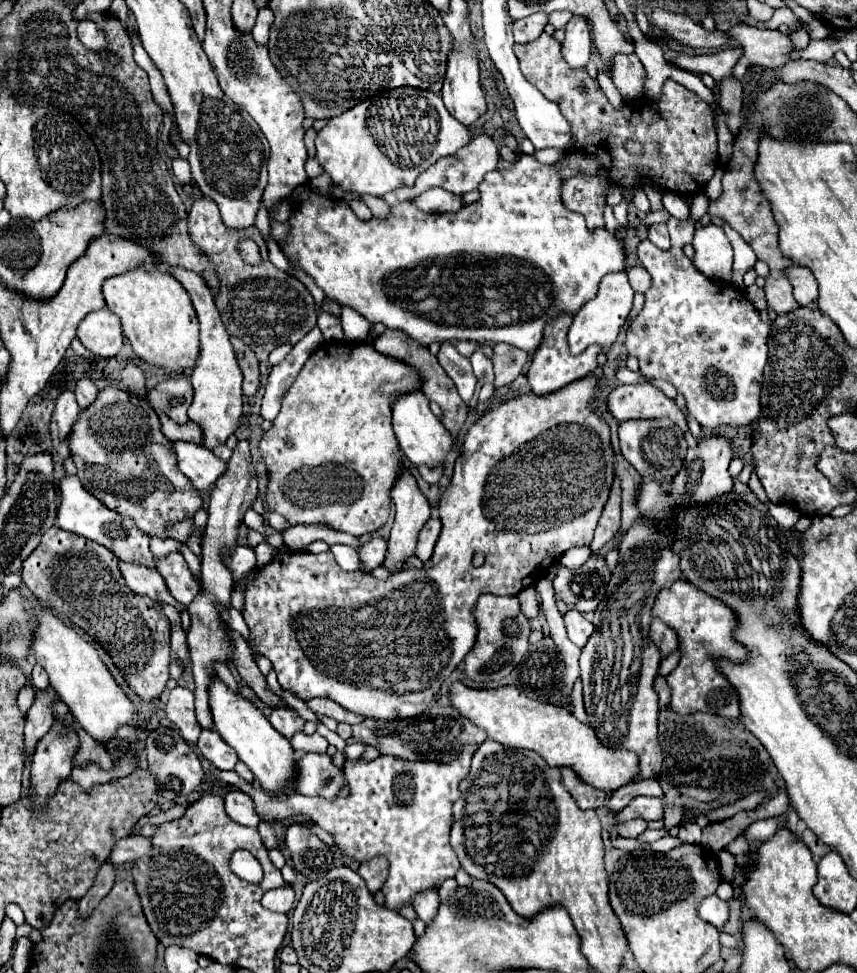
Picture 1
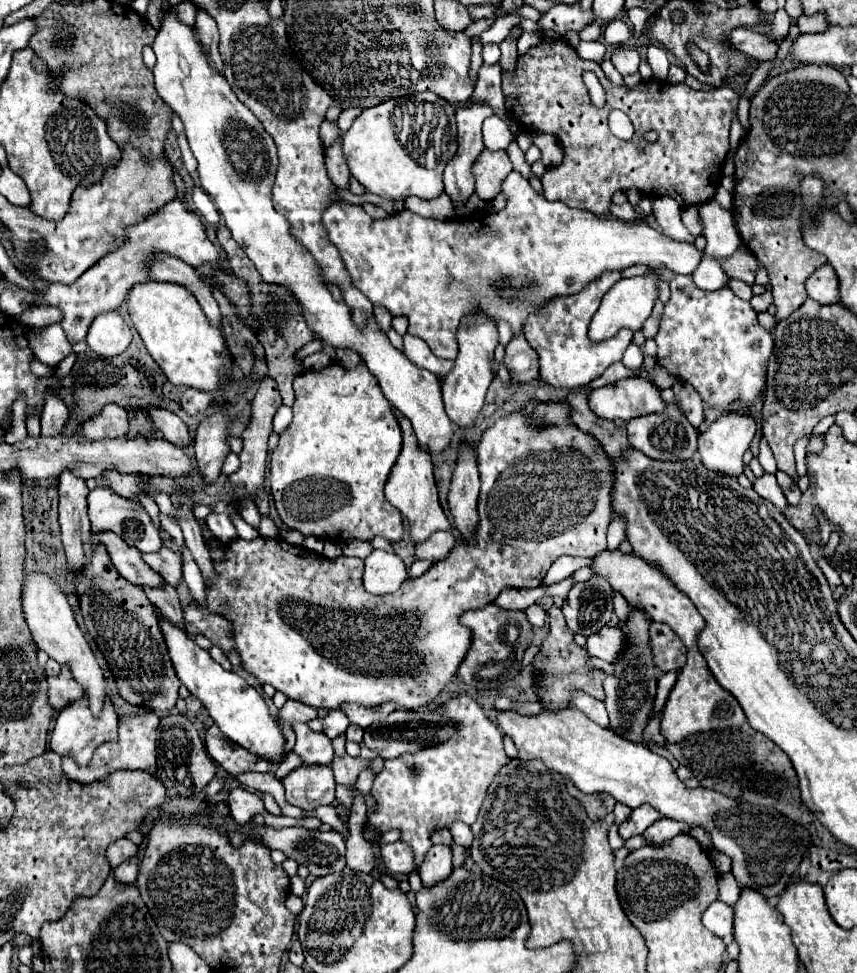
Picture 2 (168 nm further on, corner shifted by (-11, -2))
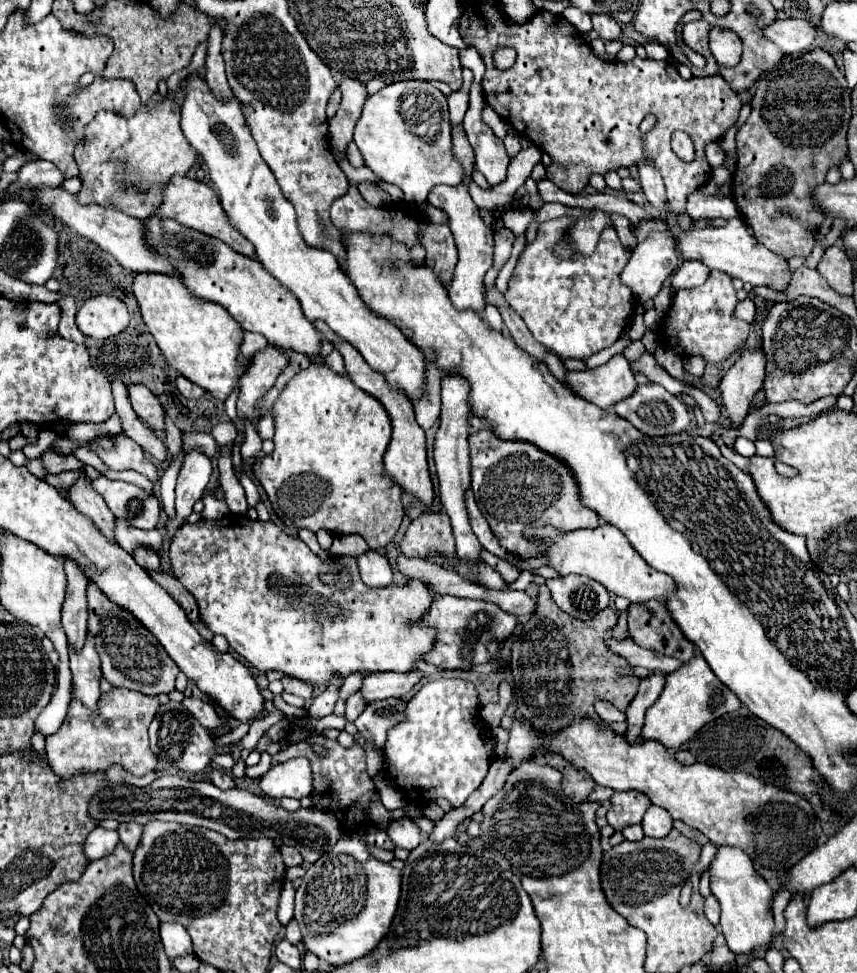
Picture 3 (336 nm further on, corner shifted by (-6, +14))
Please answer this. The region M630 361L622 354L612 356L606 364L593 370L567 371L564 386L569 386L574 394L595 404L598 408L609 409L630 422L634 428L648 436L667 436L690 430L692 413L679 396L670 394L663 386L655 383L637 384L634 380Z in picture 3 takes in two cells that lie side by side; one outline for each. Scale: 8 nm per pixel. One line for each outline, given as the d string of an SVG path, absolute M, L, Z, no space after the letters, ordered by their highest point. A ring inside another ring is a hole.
M616 354L593 370L567 371L564 386L598 408L612 410L617 402L634 393L637 387L634 378L630 361Z
M655 383L637 384L636 390L628 398L612 407L618 416L630 422L634 428L648 436L667 436L690 430L688 424L693 424L692 413L684 405L679 396L670 394L663 386Z

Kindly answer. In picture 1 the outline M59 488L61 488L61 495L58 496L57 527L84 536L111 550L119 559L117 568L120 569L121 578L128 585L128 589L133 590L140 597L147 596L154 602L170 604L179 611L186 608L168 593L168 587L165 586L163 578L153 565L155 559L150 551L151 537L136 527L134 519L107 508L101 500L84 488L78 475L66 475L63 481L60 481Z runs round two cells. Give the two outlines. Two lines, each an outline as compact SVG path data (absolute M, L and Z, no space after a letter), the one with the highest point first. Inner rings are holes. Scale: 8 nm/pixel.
M66 475L63 481L60 481L59 488L61 495L58 496L57 527L106 546L123 562L137 562L155 568L153 565L155 559L150 551L151 537L136 527L134 519L107 508L101 500L84 488L78 475Z
M117 562L121 578L124 579L128 589L133 590L140 597L147 596L157 603L167 603L182 611L186 607L180 605L168 593L168 587L160 573L155 568L148 567L137 562Z

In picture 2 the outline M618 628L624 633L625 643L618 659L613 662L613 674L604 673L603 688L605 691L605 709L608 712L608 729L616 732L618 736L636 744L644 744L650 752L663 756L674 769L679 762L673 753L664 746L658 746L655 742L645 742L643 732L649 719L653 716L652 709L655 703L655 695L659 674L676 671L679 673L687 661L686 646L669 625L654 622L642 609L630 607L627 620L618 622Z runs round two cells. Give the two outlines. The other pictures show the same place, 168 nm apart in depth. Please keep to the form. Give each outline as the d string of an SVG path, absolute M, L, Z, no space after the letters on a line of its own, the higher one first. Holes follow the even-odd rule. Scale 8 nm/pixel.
M630 607L627 620L618 622L618 628L624 633L625 643L618 659L613 662L613 674L604 673L603 688L605 691L605 709L608 712L608 729L616 732L618 736L636 744L644 744L650 752L663 756L669 761L674 769L678 768L679 762L673 753L664 746L658 746L655 742L645 742L643 732L649 719L653 716L652 709L655 703L655 695L659 677L658 668L652 657L651 645L649 645L649 628L652 619L642 609Z
M654 622L649 628L652 657L659 674L676 671L679 673L687 661L686 646L669 625Z

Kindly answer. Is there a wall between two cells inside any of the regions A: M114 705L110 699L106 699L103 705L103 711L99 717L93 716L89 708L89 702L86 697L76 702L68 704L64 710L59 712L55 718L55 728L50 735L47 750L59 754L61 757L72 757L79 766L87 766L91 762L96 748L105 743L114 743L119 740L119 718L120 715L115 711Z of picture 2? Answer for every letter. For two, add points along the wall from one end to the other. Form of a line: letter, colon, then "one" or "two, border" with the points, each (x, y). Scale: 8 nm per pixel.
A: one

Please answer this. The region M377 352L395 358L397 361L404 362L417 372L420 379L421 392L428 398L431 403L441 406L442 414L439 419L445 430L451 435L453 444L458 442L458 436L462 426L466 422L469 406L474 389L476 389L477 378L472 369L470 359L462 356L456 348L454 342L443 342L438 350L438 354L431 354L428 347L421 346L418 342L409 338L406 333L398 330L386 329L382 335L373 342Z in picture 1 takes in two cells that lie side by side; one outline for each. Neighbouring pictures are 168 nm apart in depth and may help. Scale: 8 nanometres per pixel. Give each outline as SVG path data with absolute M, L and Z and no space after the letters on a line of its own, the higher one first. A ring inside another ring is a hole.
M386 329L385 332L373 342L373 346L380 354L404 362L405 365L410 366L410 368L417 372L417 377L419 377L421 383L421 392L428 398L428 401L441 406L442 414L439 422L444 425L445 430L451 435L453 444L456 444L462 426L464 426L469 414L469 406L462 400L460 394L458 394L454 381L448 374L444 373L435 354L431 354L428 347L421 346L418 342L413 341L406 333L401 333L401 331L392 329Z
M443 342L438 354L435 356L444 373L448 374L454 381L462 400L468 403L475 392L477 378L472 369L470 359L462 356L454 347L454 342Z

